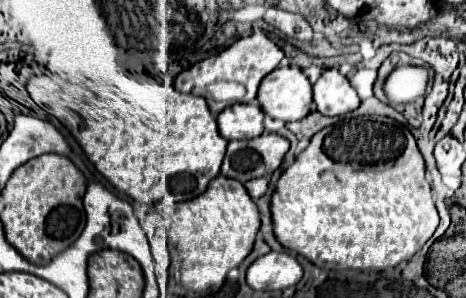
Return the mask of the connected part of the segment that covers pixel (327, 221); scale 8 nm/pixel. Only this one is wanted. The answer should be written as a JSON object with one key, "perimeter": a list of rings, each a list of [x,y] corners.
{"perimeter":[[[335,123],[335,125],[325,127],[319,133],[315,133],[309,147],[295,159],[295,163],[291,167],[287,167],[281,173],[277,189],[271,197],[271,213],[273,213],[275,237],[283,247],[303,255],[313,265],[317,265],[317,269],[327,269],[327,271],[333,271],[333,273],[337,271],[339,275],[341,273],[357,275],[360,271],[383,271],[383,269],[393,269],[401,263],[409,263],[411,257],[413,259],[415,255],[420,255],[425,241],[435,233],[435,229],[439,225],[439,215],[437,215],[435,203],[431,199],[431,185],[425,177],[425,161],[423,161],[419,149],[417,149],[415,137],[401,123]]]}

